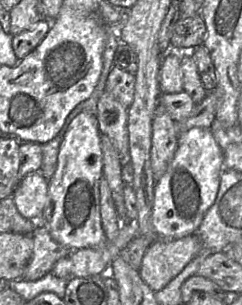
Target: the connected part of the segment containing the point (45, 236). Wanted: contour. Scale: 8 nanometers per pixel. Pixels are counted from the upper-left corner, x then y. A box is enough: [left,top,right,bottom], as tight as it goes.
[23,224,74,281]

